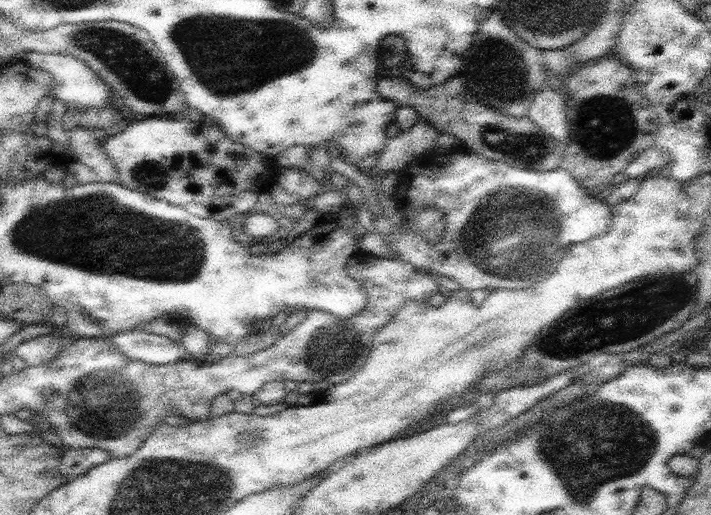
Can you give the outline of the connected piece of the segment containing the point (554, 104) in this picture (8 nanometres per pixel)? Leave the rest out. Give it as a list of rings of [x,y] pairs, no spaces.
[[[550,86],[538,90],[527,115],[554,140],[562,144],[568,142],[568,114],[564,108],[564,96],[559,90]]]

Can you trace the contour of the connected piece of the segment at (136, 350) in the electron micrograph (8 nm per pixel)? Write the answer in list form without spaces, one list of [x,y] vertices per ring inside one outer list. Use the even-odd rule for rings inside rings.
[[[138,328],[117,333],[111,340],[121,352],[127,353],[129,360],[141,360],[148,364],[170,364],[189,358],[182,342],[172,342],[164,335],[148,333]]]

